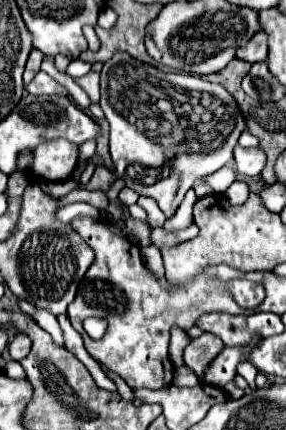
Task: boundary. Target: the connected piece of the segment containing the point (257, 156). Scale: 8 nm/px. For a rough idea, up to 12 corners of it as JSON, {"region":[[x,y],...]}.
{"region":[[234,148],[236,172],[258,176],[266,164],[260,148]]}

